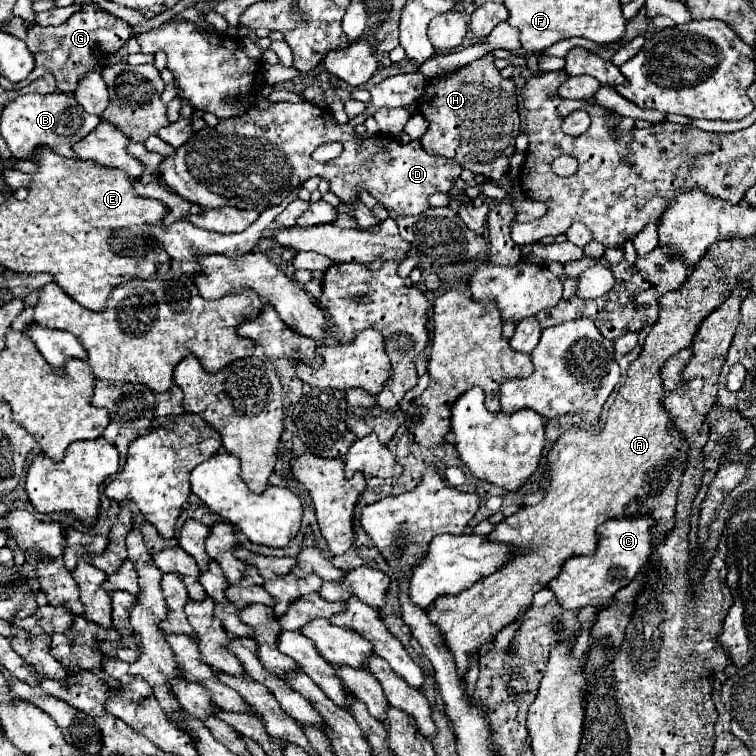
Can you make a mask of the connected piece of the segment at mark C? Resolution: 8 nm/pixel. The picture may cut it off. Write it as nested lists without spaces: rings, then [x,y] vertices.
[[[619,518],[607,520],[597,528],[597,550],[593,556],[575,556],[569,558],[555,580],[549,582],[549,588],[555,592],[557,602],[567,608],[583,608],[587,604],[603,608],[613,602],[615,592],[629,586],[639,574],[641,566],[651,554],[649,528],[655,526],[651,518]]]

